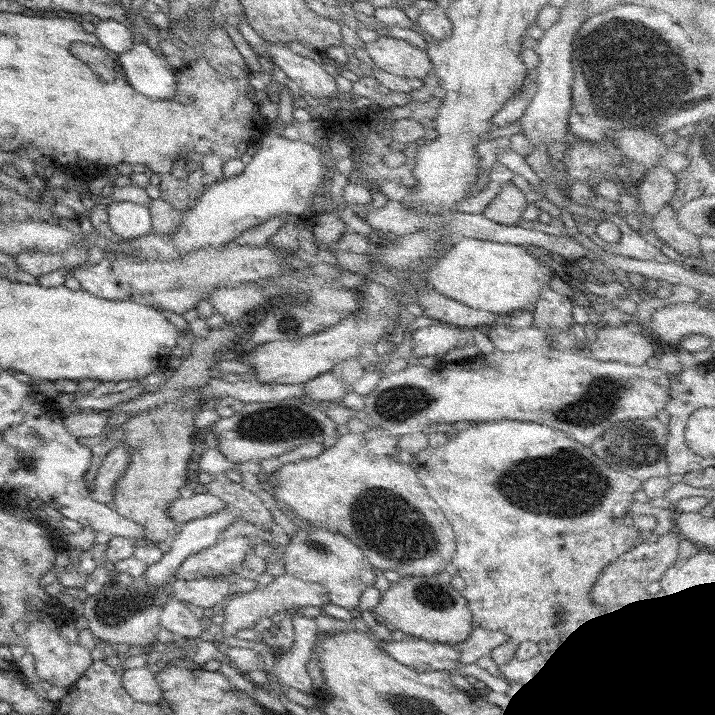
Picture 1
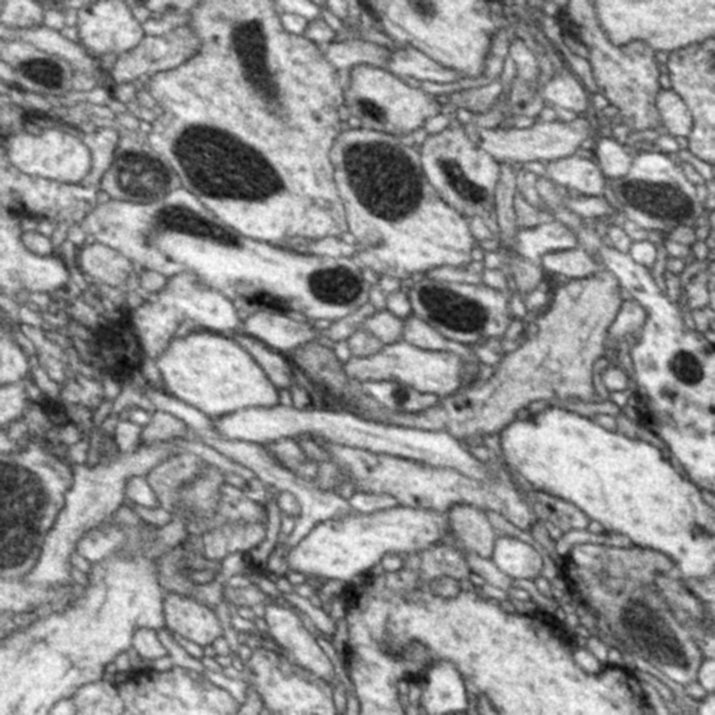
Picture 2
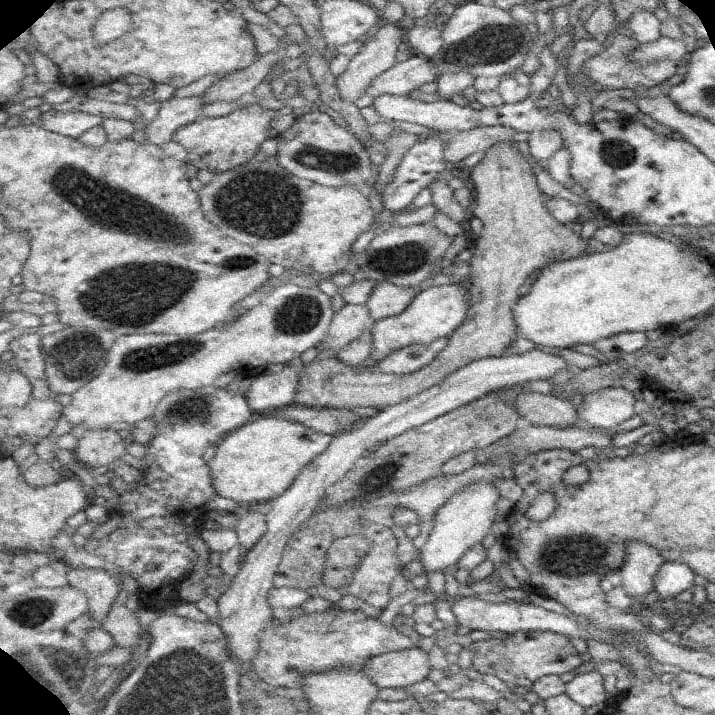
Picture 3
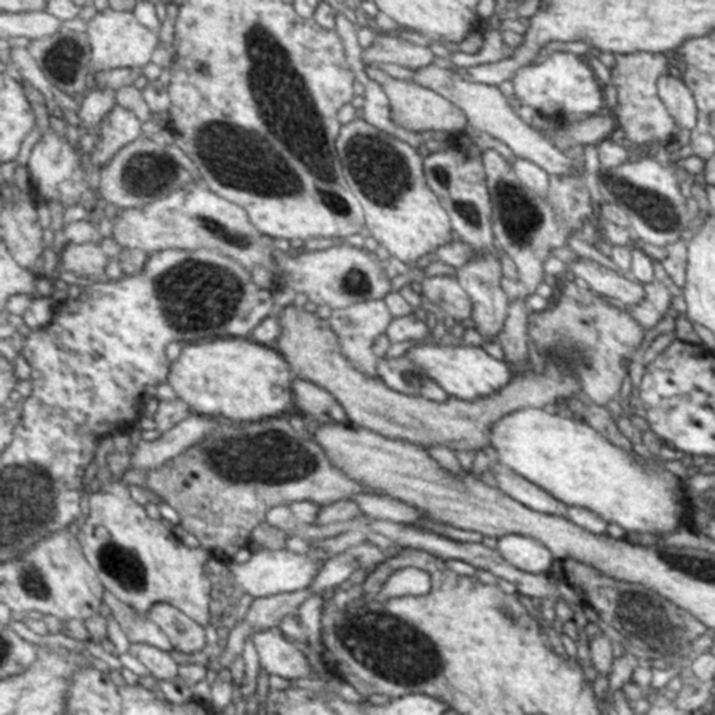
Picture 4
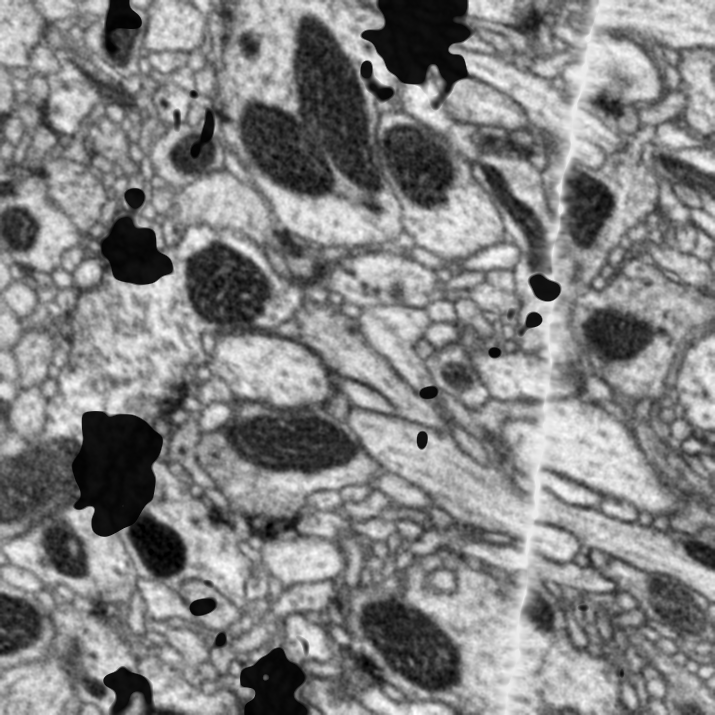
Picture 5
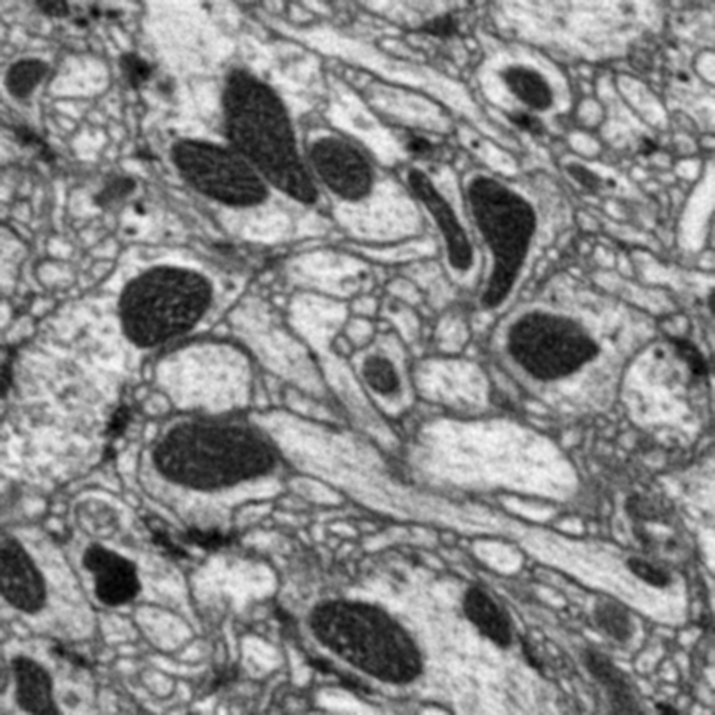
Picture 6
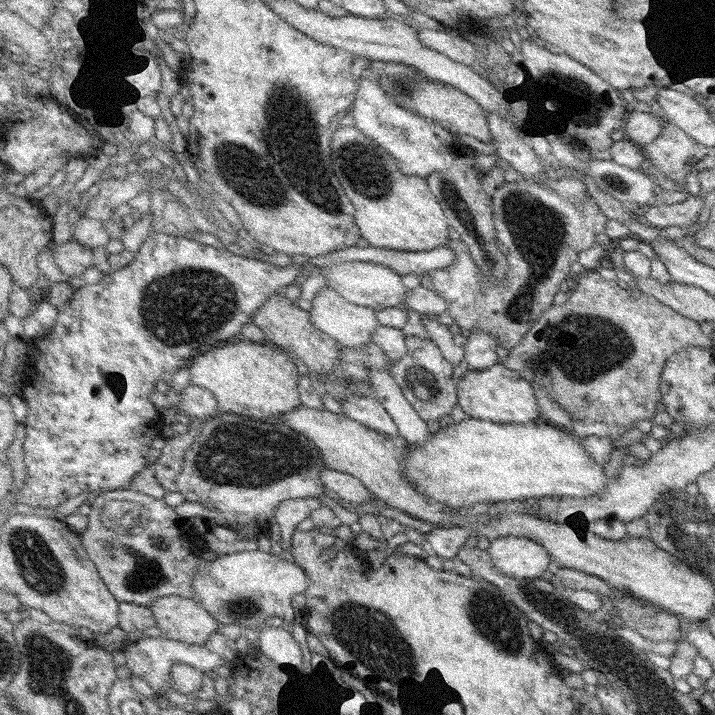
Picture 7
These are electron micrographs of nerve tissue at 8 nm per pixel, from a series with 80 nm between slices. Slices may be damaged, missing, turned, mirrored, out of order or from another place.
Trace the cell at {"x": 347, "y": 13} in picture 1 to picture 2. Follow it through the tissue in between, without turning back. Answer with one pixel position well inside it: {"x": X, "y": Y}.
{"x": 249, "y": 714}

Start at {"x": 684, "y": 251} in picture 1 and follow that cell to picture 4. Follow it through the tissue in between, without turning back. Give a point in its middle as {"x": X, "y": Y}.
{"x": 0, "y": 378}

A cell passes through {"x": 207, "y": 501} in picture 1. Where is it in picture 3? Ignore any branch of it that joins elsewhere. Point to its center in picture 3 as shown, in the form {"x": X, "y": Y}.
{"x": 465, "y": 143}

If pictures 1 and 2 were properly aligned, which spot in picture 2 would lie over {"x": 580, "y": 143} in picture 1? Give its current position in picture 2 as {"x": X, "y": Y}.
{"x": 61, "y": 469}

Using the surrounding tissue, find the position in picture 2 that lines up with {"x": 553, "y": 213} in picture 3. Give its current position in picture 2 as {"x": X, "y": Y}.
{"x": 600, "y": 372}

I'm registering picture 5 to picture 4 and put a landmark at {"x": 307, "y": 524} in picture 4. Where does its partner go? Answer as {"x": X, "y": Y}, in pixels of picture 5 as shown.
{"x": 350, "y": 509}

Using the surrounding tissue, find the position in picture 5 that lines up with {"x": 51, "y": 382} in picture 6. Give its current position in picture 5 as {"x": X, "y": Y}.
{"x": 113, "y": 339}

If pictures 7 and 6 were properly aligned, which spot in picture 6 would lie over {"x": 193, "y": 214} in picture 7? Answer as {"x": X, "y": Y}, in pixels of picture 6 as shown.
{"x": 168, "y": 217}

